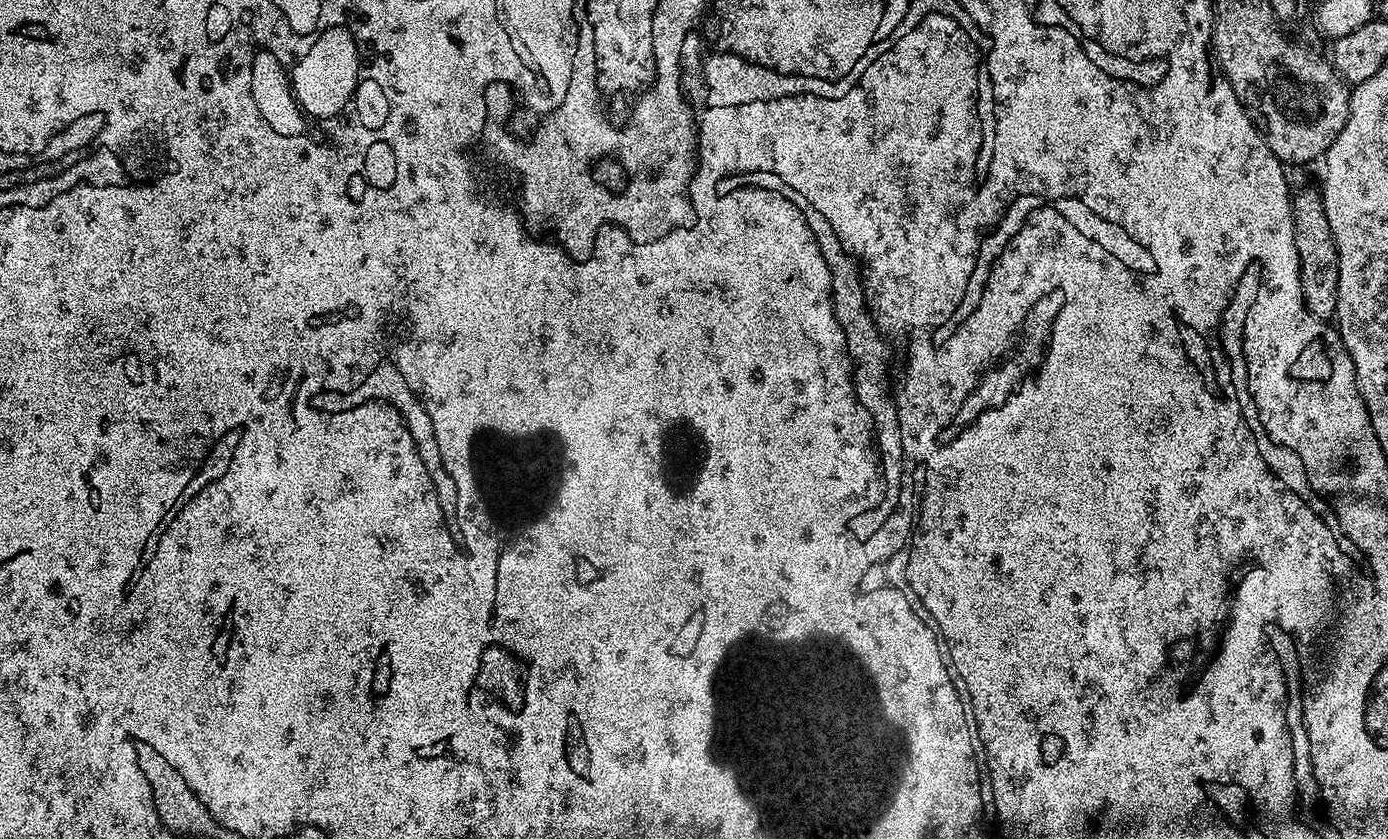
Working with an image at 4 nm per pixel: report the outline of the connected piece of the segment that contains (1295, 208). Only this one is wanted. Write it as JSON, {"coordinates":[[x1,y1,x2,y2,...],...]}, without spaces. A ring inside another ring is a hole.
{"coordinates":[[1304,188,1292,198,1292,225,1294,226,1294,246,1298,250,1300,281,1304,305,1319,320,1331,321,1336,314,1338,298,1338,250,1330,230,1330,222,1324,209,1324,198,1319,191]]}

